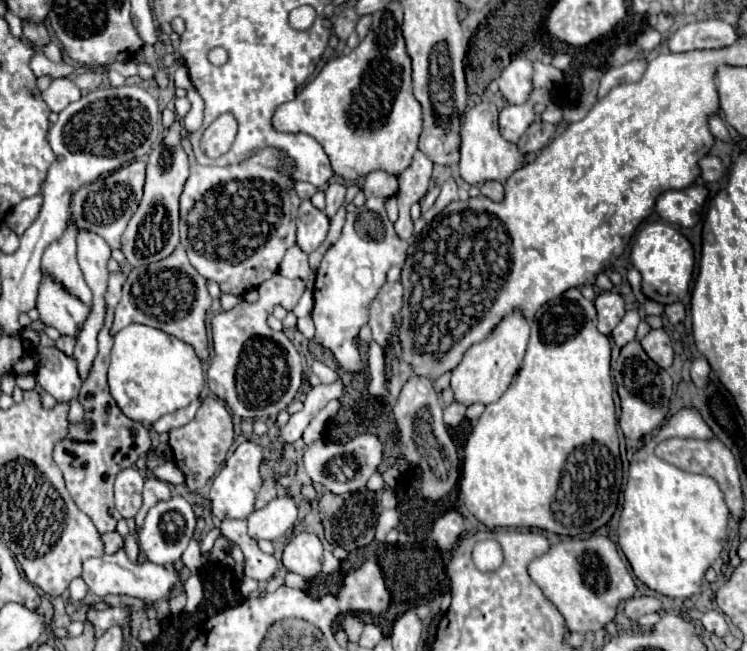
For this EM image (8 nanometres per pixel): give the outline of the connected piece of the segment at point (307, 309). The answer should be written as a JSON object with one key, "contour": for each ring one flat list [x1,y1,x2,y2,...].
{"contour":[[304,292,304,296,300,298,298,306,296,306,296,316,306,316,310,314,314,308,314,298,312,298,312,292]]}

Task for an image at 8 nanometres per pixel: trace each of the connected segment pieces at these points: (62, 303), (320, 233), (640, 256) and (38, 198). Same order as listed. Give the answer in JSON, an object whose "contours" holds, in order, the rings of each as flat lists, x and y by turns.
{"contours":[[[42,272,42,282,38,290,36,310,40,322,54,326,60,334,76,336,90,312,90,308,76,296,72,296,60,282,50,274]],[[302,200,296,216,298,226,298,244,304,252,314,252,326,238,328,216,324,210,318,210,310,200]],[[664,222,644,224,634,238,630,262,642,274,642,292,650,300,656,300,660,304,672,304,688,294,694,272,694,252,688,238,672,224]],[[42,194,24,198,16,208,12,208,12,212,6,216,6,224,10,230,14,230,18,236,32,224,32,220,36,220,38,212,42,206]]]}

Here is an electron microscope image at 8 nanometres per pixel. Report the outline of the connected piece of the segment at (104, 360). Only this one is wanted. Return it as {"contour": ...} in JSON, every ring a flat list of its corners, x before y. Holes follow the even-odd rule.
{"contour":[[122,272,110,274,108,280,108,316,104,322,104,328,98,334,98,356,92,364,92,370,88,378,84,380,80,392,78,392,78,402,84,408,84,420,76,424,68,424,68,434,66,438,58,440,54,446,54,462,64,474,66,488,70,490,72,500,76,506,94,522,96,530,100,534,108,534,116,530,118,520,122,520,120,512,114,506,114,478,118,472,136,466,136,460,140,456,146,456,152,450,152,440,150,432,144,424,130,420,114,402,114,398,108,392,108,382,106,382,106,370,108,370,108,360,110,360,110,350,112,350,112,336,110,336,110,324,112,324,112,314,116,304,120,302,120,290,124,284,126,276],[86,422,92,424,92,430,86,430]]}

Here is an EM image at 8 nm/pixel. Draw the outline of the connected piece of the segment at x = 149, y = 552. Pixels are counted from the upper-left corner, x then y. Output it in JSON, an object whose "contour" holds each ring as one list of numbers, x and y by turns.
{"contour":[[172,494,170,500,162,500,148,510,144,524,138,530,140,550,154,564,176,562,176,560,180,560,180,554,184,552,184,548,188,546,188,542,192,538,194,526,196,526,196,516,194,516,192,504,186,498,182,498,180,494]]}

